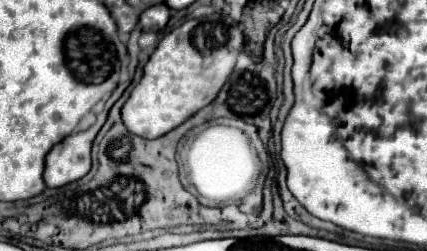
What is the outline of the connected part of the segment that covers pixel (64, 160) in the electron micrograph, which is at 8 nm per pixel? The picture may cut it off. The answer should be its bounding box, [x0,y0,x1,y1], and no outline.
[45,108,109,188]

